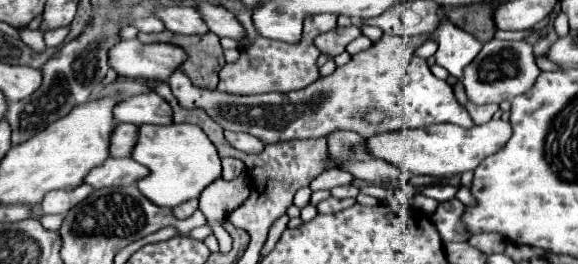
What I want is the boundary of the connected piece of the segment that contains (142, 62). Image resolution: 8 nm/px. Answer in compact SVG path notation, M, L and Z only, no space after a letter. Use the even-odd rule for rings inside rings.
M137 39L119 41L109 49L109 67L115 69L121 77L147 77L165 81L181 59L185 59L185 51L181 47L173 47L167 43L143 45Z

